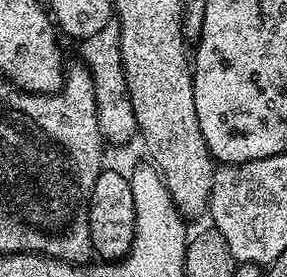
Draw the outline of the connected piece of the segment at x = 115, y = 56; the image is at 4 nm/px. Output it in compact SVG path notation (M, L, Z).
M113 20L97 34L92 35L80 45L81 61L88 68L94 82L96 109L99 114L101 135L109 145L122 146L137 135L136 119L132 104L127 98L124 67L121 64L120 24Z

